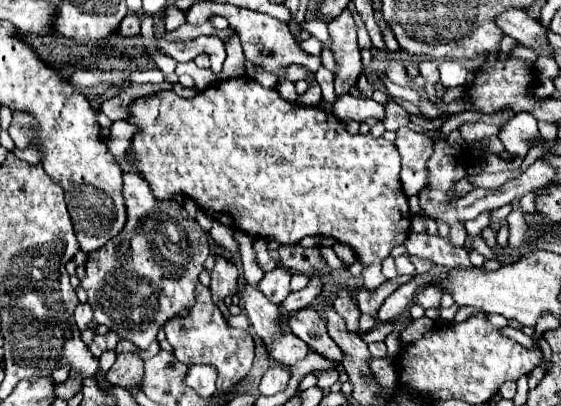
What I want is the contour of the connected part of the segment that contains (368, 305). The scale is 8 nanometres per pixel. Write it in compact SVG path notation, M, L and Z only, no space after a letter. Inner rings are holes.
M409 274L409 276L397 276L397 278L393 278L393 280L387 280L379 290L365 290L365 288L359 288L359 290L355 290L355 300L357 300L357 304L359 304L359 310L363 312L363 314L369 314L369 316L377 316L377 312L379 312L379 308L381 308L381 304L385 302L385 298L387 296L391 296L397 288L401 288L403 284L407 284L407 282L411 282L413 280L413 276L415 274Z

